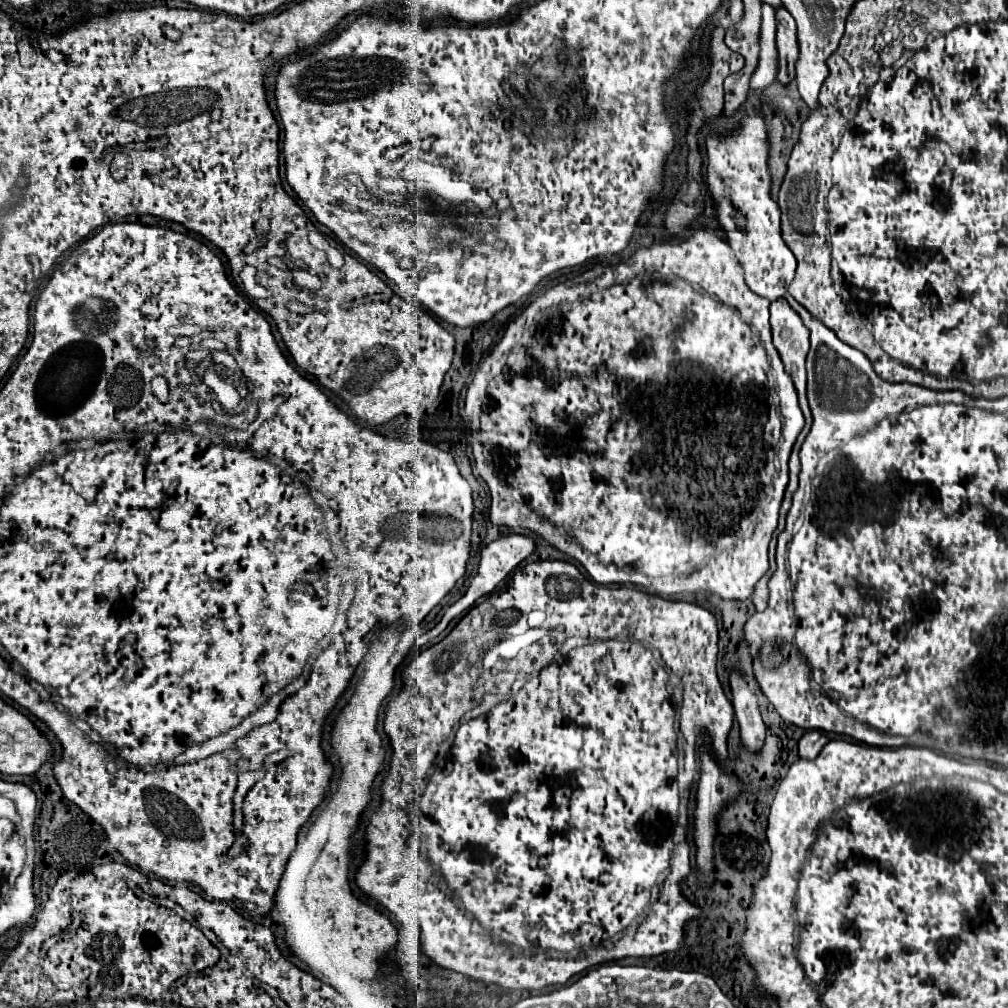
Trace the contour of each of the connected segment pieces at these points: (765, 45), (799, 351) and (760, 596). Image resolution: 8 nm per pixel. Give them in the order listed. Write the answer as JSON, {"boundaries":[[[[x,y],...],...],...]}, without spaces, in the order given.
{"boundaries":[[[[763,5],[763,25],[761,25],[761,57],[759,65],[751,79],[753,91],[763,91],[771,83],[777,81],[777,45],[775,45],[775,9],[771,5]]],[[[777,299],[771,303],[771,329],[773,343],[781,353],[785,371],[793,379],[793,385],[799,393],[799,405],[805,413],[805,425],[811,425],[811,411],[807,407],[805,395],[805,357],[809,351],[809,331],[785,299]]],[[[773,567],[769,569],[769,573],[757,583],[757,587],[755,587],[755,593],[753,593],[753,603],[755,603],[755,607],[757,607],[757,611],[765,611],[765,607],[767,607],[767,601],[769,601],[769,587],[767,587],[767,583],[769,583],[769,577],[771,577],[771,573],[773,573]]]]}

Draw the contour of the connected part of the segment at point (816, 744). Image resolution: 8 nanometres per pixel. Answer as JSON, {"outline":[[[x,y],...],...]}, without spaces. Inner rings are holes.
{"outline":[[[807,731],[799,741],[799,757],[805,757],[805,759],[817,757],[821,751],[821,739],[823,739],[823,745],[829,741],[825,735],[821,737],[819,731]]]}

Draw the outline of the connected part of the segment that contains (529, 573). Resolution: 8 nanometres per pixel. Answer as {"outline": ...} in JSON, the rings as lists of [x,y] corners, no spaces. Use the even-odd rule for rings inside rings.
{"outline":[[[535,561],[535,563],[527,563],[527,565],[523,565],[523,567],[519,567],[519,569],[517,569],[517,571],[513,571],[513,573],[511,573],[511,575],[509,575],[509,577],[507,577],[507,579],[505,579],[505,587],[501,587],[501,591],[495,591],[495,593],[493,593],[493,595],[489,595],[489,597],[487,597],[487,599],[485,599],[485,601],[483,601],[483,603],[481,603],[481,605],[477,605],[477,607],[473,607],[473,609],[471,609],[471,611],[469,611],[469,613],[467,613],[467,615],[465,615],[465,617],[463,617],[463,619],[461,619],[461,621],[459,621],[459,623],[457,623],[457,625],[455,625],[455,629],[453,629],[453,631],[451,631],[451,633],[449,633],[449,635],[447,635],[447,637],[445,637],[445,639],[443,639],[443,641],[439,641],[439,643],[435,643],[435,645],[431,645],[431,647],[429,647],[429,649],[425,649],[425,651],[423,651],[423,653],[421,653],[421,655],[419,655],[419,657],[417,657],[417,659],[415,659],[415,661],[413,661],[413,663],[411,663],[411,665],[409,665],[409,667],[407,667],[407,669],[405,669],[405,673],[403,673],[403,679],[405,679],[405,687],[403,687],[403,691],[401,691],[401,693],[399,693],[399,695],[397,695],[397,697],[395,697],[395,699],[393,699],[393,701],[391,701],[391,703],[389,703],[389,707],[387,707],[387,715],[385,715],[385,731],[387,731],[387,735],[389,735],[389,739],[391,739],[391,747],[393,747],[393,755],[391,755],[391,771],[389,771],[389,777],[387,777],[387,779],[385,779],[385,783],[383,783],[383,785],[381,785],[381,793],[383,793],[383,795],[381,795],[381,797],[383,797],[383,799],[381,799],[381,805],[379,805],[379,809],[377,809],[377,811],[375,811],[375,813],[373,813],[373,815],[371,815],[371,819],[369,819],[369,825],[367,825],[367,857],[365,857],[365,861],[363,861],[363,865],[361,865],[361,867],[359,867],[359,869],[365,869],[365,865],[369,865],[369,873],[367,873],[367,869],[365,869],[365,871],[357,871],[357,885],[359,885],[359,887],[361,887],[361,889],[363,889],[363,891],[367,891],[367,893],[369,893],[369,895],[371,895],[371,897],[373,897],[373,899],[375,899],[375,901],[377,901],[377,903],[381,903],[381,905],[383,905],[383,907],[385,907],[385,909],[387,909],[387,911],[391,911],[391,913],[393,913],[393,911],[399,911],[399,909],[403,909],[403,905],[399,905],[399,903],[405,903],[405,907],[411,907],[411,909],[413,909],[413,911],[415,911],[415,913],[417,913],[417,917],[419,917],[419,923],[421,923],[421,931],[423,931],[423,933],[421,933],[421,937],[423,937],[423,951],[425,951],[425,955],[427,955],[427,957],[429,957],[429,959],[433,959],[433,961],[435,961],[435,963],[437,963],[437,965],[441,965],[441,967],[445,967],[445,969],[451,969],[451,971],[459,971],[459,973],[463,973],[463,975],[467,975],[467,977],[471,977],[471,979],[477,979],[477,981],[483,981],[483,983],[495,983],[495,985],[501,985],[501,987],[505,987],[505,989],[527,989],[527,991],[533,991],[533,989],[543,989],[543,987],[547,987],[547,985],[563,985],[563,983],[567,983],[567,981],[569,981],[569,979],[571,979],[571,977],[573,977],[573,975],[577,975],[577,973],[581,973],[581,971],[585,971],[585,970],[587,970],[587,969],[590,969],[590,968],[592,968],[592,967],[595,967],[595,966],[596,966],[596,965],[601,965],[601,964],[604,964],[604,963],[606,963],[606,962],[609,962],[609,961],[611,961],[611,959],[614,959],[614,960],[620,960],[620,959],[621,959],[621,957],[629,957],[629,955],[633,955],[633,957],[653,957],[653,955],[661,955],[661,953],[667,953],[667,951],[677,951],[677,949],[679,949],[679,947],[681,947],[681,941],[683,941],[683,927],[685,927],[685,923],[687,923],[687,921],[691,921],[691,919],[693,919],[693,917],[699,917],[699,913],[701,913],[701,911],[699,911],[699,909],[697,909],[697,907],[695,907],[695,905],[691,905],[691,903],[689,903],[689,901],[687,901],[687,899],[685,899],[685,897],[683,897],[683,895],[681,895],[681,890],[680,890],[680,882],[681,882],[681,881],[682,881],[682,880],[683,880],[683,879],[684,879],[684,878],[685,878],[685,877],[686,877],[686,876],[687,876],[687,873],[690,873],[690,872],[691,872],[691,871],[692,871],[692,866],[691,866],[691,862],[690,862],[690,847],[689,847],[689,844],[688,844],[688,842],[687,842],[687,841],[685,841],[685,829],[687,829],[687,827],[685,827],[685,825],[688,825],[688,824],[687,824],[687,823],[688,823],[688,820],[689,820],[689,816],[688,816],[688,812],[687,812],[687,806],[688,806],[688,802],[689,802],[689,795],[690,795],[690,789],[691,789],[691,788],[692,788],[692,786],[693,786],[693,783],[694,783],[694,784],[696,784],[696,782],[697,782],[697,780],[698,780],[698,778],[699,778],[699,771],[698,771],[698,770],[697,770],[697,769],[695,769],[695,768],[698,768],[698,763],[697,763],[697,761],[698,761],[698,759],[697,759],[697,758],[698,758],[698,756],[695,756],[695,745],[697,745],[697,743],[701,743],[701,741],[707,741],[707,743],[711,743],[711,749],[713,749],[713,751],[715,751],[715,755],[717,755],[717,759],[721,759],[721,761],[723,761],[723,759],[727,759],[727,745],[725,745],[725,741],[727,741],[727,733],[729,733],[729,729],[731,729],[731,725],[733,725],[733,705],[731,705],[731,703],[729,703],[729,699],[727,699],[727,697],[725,697],[725,693],[723,693],[723,687],[721,687],[721,683],[719,683],[719,678],[718,678],[718,676],[717,676],[717,671],[715,671],[715,663],[717,663],[717,619],[715,619],[715,617],[713,617],[713,615],[711,615],[711,613],[709,613],[709,611],[707,611],[707,609],[703,609],[703,607],[699,607],[699,605],[695,605],[695,603],[685,603],[685,601],[667,601],[667,600],[669,600],[669,599],[663,599],[663,597],[669,597],[669,596],[672,596],[672,595],[674,595],[674,594],[676,594],[676,593],[677,593],[677,591],[675,591],[675,589],[673,589],[673,585],[671,585],[671,583],[673,583],[673,581],[669,581],[669,579],[653,579],[653,583],[649,583],[649,581],[647,581],[647,577],[645,577],[645,575],[641,575],[641,573],[635,573],[635,579],[633,579],[633,581],[627,581],[627,583],[623,583],[623,581],[621,581],[621,583],[613,583],[613,581],[611,581],[611,583],[599,583],[599,584],[601,584],[601,585],[597,585],[597,583],[595,583],[595,585],[593,585],[593,583],[591,583],[591,581],[589,581],[589,579],[587,579],[587,577],[585,577],[585,575],[583,575],[583,573],[581,573],[581,571],[579,571],[579,569],[577,569],[577,567],[575,567],[575,565],[573,565],[573,563],[567,563],[567,561]],[[603,585],[622,585],[622,586],[636,586],[636,587],[639,587],[639,588],[642,588],[642,589],[644,589],[644,590],[646,590],[646,591],[639,591],[639,589],[635,589],[635,587],[603,587]],[[573,636],[577,636],[577,637],[582,637],[582,638],[583,638],[583,639],[587,639],[587,645],[583,645],[583,647],[575,647],[575,649],[571,649],[571,651],[569,651],[569,653],[567,653],[567,655],[565,655],[565,657],[563,657],[563,659],[559,659],[559,661],[557,661],[557,663],[552,663],[552,662],[553,662],[553,658],[554,658],[554,656],[555,656],[555,654],[556,654],[556,653],[557,653],[557,651],[551,651],[551,647],[553,647],[553,648],[554,648],[554,649],[556,649],[556,647],[557,647],[557,643],[559,643],[559,644],[560,644],[560,643],[562,643],[562,641],[563,641],[563,640],[565,640],[565,639],[566,639],[566,638],[567,638],[567,637],[573,637]],[[641,641],[649,641],[649,645],[653,645],[653,649],[657,649],[657,651],[659,651],[659,653],[660,653],[660,655],[661,655],[661,659],[662,659],[662,661],[663,661],[663,663],[664,663],[664,665],[665,665],[665,667],[666,667],[666,669],[665,669],[665,667],[663,667],[663,665],[659,665],[659,663],[657,663],[657,661],[655,661],[655,657],[653,657],[653,651],[651,651],[651,649],[649,649],[649,647],[647,647],[647,643],[641,643]],[[534,671],[538,671],[538,672],[539,672],[539,671],[541,671],[541,673],[539,673],[539,675],[537,675],[537,677],[533,677],[533,679],[531,679],[531,681],[527,681],[527,683],[525,683],[525,685],[523,685],[523,689],[521,689],[521,691],[519,691],[519,693],[517,693],[517,695],[513,695],[513,697],[511,697],[511,699],[509,699],[509,701],[506,701],[506,700],[507,700],[507,699],[508,699],[508,696],[506,696],[506,694],[507,694],[507,693],[508,693],[508,691],[509,691],[509,690],[510,690],[510,688],[511,688],[511,686],[512,686],[512,684],[513,684],[513,683],[514,683],[514,682],[515,682],[515,680],[516,680],[516,679],[517,679],[517,678],[518,678],[518,675],[520,675],[520,676],[524,676],[524,675],[527,675],[527,674],[530,674],[530,673],[532,673],[532,672],[534,672]],[[676,699],[677,699],[677,701],[678,701],[678,702],[677,702],[677,703],[678,703],[678,705],[680,705],[680,708],[679,708],[679,709],[678,709],[678,712],[679,712],[679,715],[680,715],[680,719],[679,719],[679,734],[678,734],[678,738],[677,738],[677,733],[675,733],[675,729],[673,729],[673,723],[675,723],[675,711],[673,711],[673,701],[676,701]],[[468,721],[469,721],[469,739],[457,739],[457,737],[455,737],[455,739],[453,739],[453,743],[452,743],[452,742],[447,742],[447,741],[449,741],[449,740],[451,740],[451,739],[450,739],[450,738],[452,738],[452,737],[453,737],[453,736],[454,736],[454,731],[455,731],[455,730],[456,730],[456,729],[457,729],[457,727],[458,727],[458,726],[459,726],[459,725],[460,725],[460,724],[461,724],[461,723],[463,723],[463,722],[465,722],[465,723],[466,723],[466,722],[468,722]],[[431,769],[435,769],[435,773],[433,773],[433,775],[431,775],[431,779],[429,779],[429,783],[427,783],[427,787],[425,787],[425,791],[423,791],[423,787],[421,787],[421,785],[423,785],[423,781],[421,781],[421,779],[419,779],[419,781],[417,781],[417,777],[415,777],[415,776],[418,776],[418,775],[420,775],[420,774],[429,774],[429,772],[430,772],[430,771],[431,771]],[[415,803],[417,803],[417,805],[419,805],[419,803],[421,803],[421,811],[423,811],[423,815],[421,815],[421,817],[417,817],[417,815],[415,815],[415,813],[413,813],[413,811],[411,811],[411,807],[415,807]],[[425,853],[427,853],[427,865],[423,865],[423,867],[421,867],[421,865],[419,865],[419,863],[415,863],[415,857],[425,857]],[[409,863],[415,863],[415,869],[411,869],[411,873],[407,873],[407,875],[405,875],[405,871],[407,871],[407,867],[409,867]],[[371,869],[379,869],[379,871],[381,871],[381,873],[379,873],[379,875],[377,875],[377,873],[375,873],[375,871],[371,871]],[[441,877],[443,877],[443,879],[445,879],[445,883],[447,883],[447,887],[449,887],[449,889],[441,889]],[[655,883],[657,883],[657,887],[658,887],[658,888],[659,888],[659,894],[658,894],[658,898],[657,898],[657,901],[655,901],[655,903],[653,903],[653,905],[649,905],[649,899],[651,899],[651,887],[653,887],[653,885],[655,885]]]}

